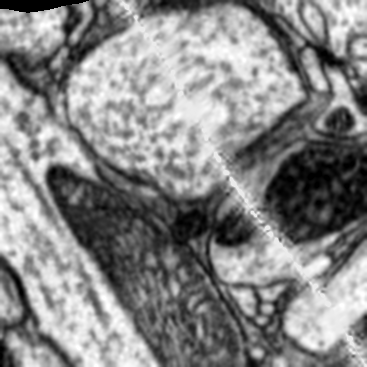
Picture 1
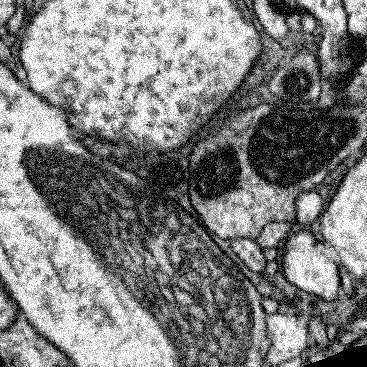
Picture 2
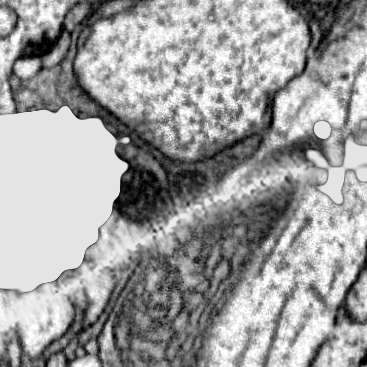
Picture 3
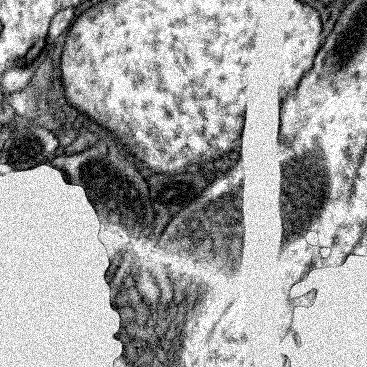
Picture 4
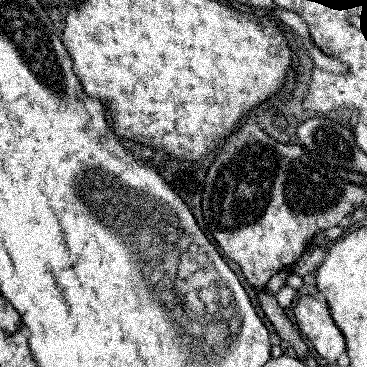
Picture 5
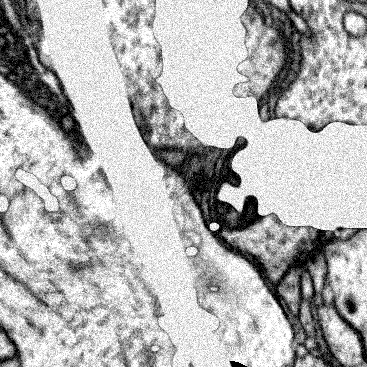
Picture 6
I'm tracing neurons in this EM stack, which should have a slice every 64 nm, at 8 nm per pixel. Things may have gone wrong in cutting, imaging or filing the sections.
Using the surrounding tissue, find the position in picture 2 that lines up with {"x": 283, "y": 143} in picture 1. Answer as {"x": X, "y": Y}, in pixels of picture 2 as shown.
{"x": 252, "y": 109}

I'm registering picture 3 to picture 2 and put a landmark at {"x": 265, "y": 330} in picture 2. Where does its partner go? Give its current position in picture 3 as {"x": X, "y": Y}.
{"x": 108, "y": 366}

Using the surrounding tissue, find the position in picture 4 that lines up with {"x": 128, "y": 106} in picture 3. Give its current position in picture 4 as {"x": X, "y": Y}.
{"x": 108, "y": 117}

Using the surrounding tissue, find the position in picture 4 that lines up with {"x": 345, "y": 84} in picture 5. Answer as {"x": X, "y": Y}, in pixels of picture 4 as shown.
{"x": 11, "y": 96}

